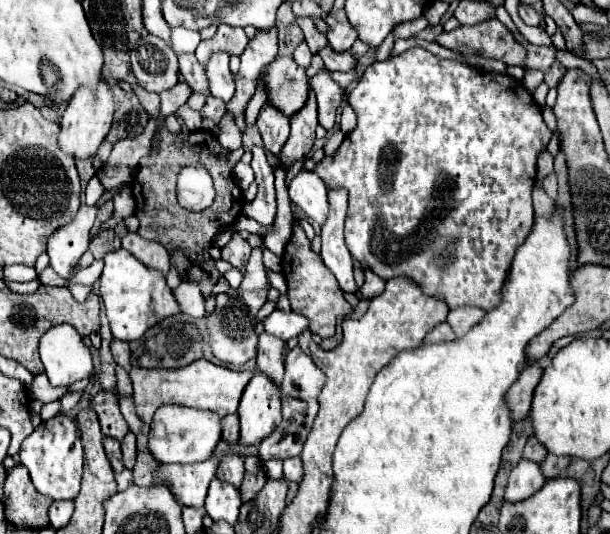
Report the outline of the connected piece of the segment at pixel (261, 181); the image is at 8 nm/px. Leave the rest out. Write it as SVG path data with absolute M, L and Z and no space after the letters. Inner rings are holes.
M253 148L251 168L255 172L257 196L253 202L243 205L243 214L257 220L261 226L267 228L275 222L275 186L273 186L275 178L263 148Z

